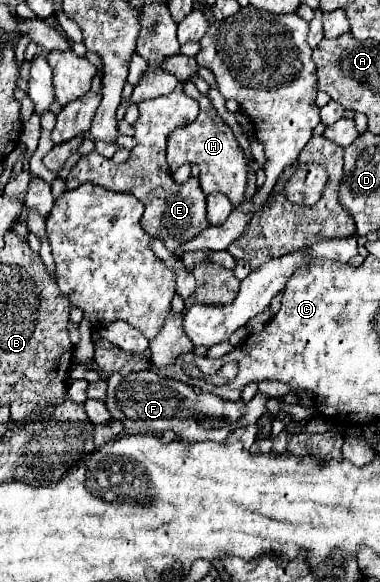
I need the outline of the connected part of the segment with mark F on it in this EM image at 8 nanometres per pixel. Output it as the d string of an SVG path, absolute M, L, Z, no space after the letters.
M139 371L129 375L111 375L107 381L107 409L111 411L113 419L125 425L125 433L139 435L139 433L155 433L161 435L163 431L173 431L177 437L185 441L217 441L223 443L229 433L237 427L239 417L245 411L245 403L237 401L223 401L213 393L195 393L193 387L163 379L151 371Z

